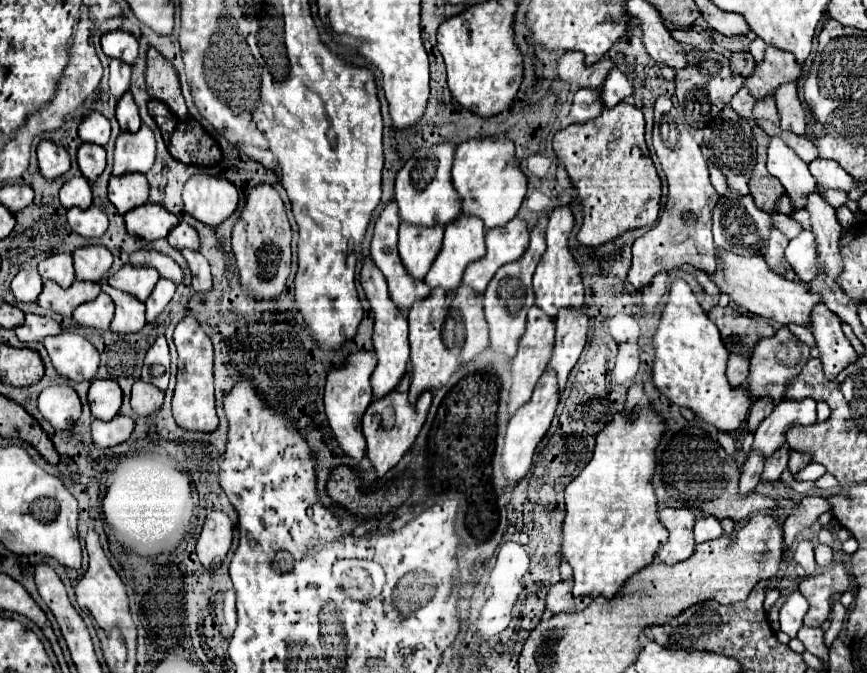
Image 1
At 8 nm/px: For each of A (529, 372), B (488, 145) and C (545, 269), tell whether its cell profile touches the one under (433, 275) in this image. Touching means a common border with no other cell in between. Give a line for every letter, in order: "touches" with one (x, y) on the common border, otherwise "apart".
A: apart
B: touches (477, 217)
C: apart

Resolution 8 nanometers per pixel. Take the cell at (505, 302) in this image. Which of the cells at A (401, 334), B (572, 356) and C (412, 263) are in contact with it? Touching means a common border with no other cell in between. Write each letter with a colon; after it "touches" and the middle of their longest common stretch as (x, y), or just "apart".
A: apart
B: apart
C: apart

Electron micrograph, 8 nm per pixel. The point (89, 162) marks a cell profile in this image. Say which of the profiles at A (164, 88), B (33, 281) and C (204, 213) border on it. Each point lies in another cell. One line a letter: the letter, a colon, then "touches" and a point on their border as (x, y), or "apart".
A: apart
B: apart
C: apart

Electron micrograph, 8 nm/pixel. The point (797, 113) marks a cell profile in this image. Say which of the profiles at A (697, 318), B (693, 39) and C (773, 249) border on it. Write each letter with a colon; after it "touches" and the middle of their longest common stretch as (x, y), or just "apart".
A: apart
B: apart
C: apart

